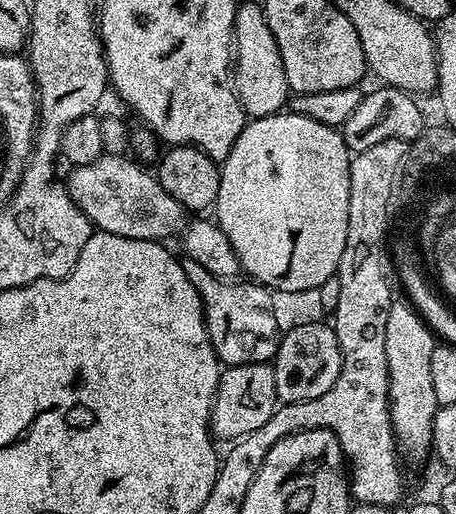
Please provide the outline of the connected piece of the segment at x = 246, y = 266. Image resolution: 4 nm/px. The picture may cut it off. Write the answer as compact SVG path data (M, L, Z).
M282 111L280 113L272 113L269 117L255 117L252 118L243 127L243 131L239 135L239 139L235 139L235 147L231 147L231 151L227 155L225 161L220 162L219 168L221 171L221 178L219 179L219 195L217 196L217 204L215 206L215 222L220 227L227 239L230 240L231 247L234 248L234 253L238 257L238 263L240 268L246 273L249 272L248 276L252 278L256 284L265 286L270 291L277 290L279 292L295 292L295 291L307 291L308 289L320 289L323 283L327 283L327 279L331 279L335 276L337 268L339 267L339 259L343 255L343 247L347 243L347 199L349 198L349 162L351 160L351 154L345 141L341 138L340 132L337 129L327 127L323 123L315 123L315 119L307 119L307 115L299 115L292 111Z

